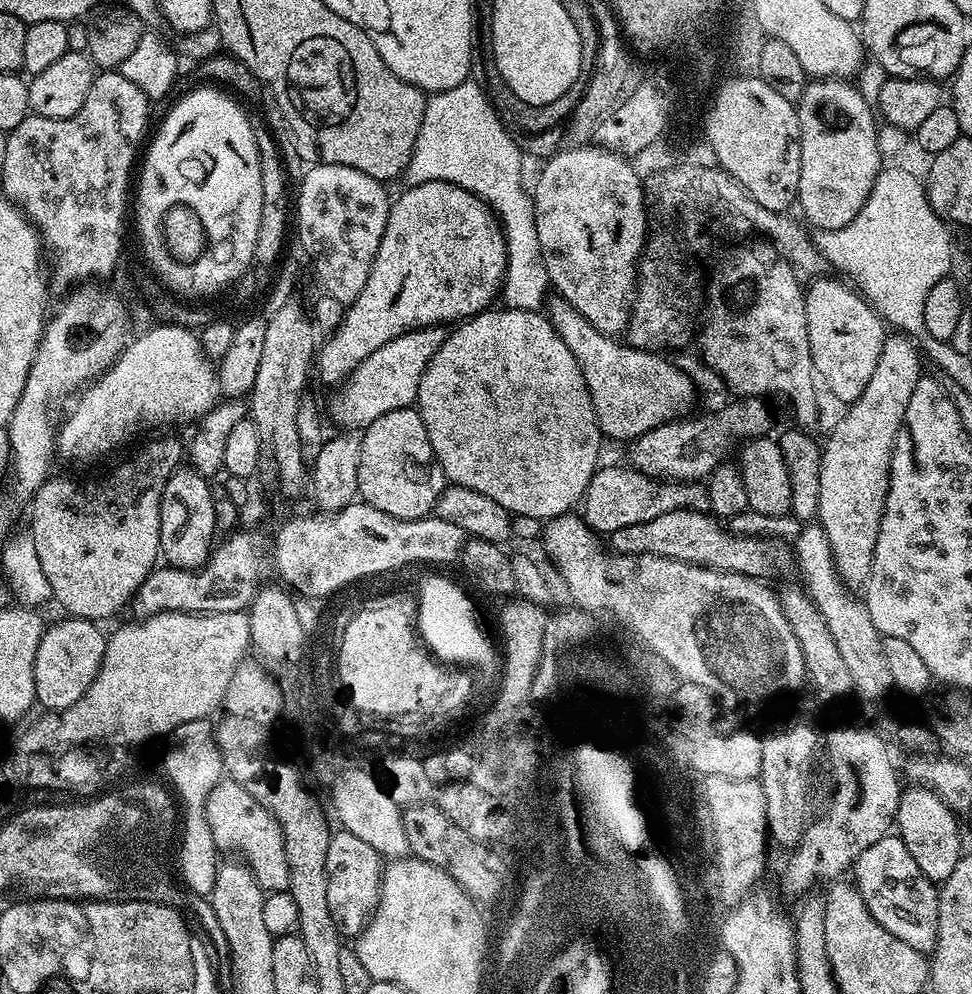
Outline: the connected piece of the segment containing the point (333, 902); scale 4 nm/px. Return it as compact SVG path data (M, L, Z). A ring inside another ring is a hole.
M336 830L328 838L328 901L330 914L341 937L359 936L365 924L372 919L380 900L382 857L357 835Z

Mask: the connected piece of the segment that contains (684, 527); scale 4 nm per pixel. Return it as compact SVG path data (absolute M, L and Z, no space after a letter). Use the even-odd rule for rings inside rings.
M688 508L668 511L661 510L644 522L614 530L610 533L611 551L625 552L631 556L649 552L717 572L737 572L753 578L763 577L763 572L788 572L794 568L794 552L789 545L787 548L776 540L759 540L756 536L735 536L707 511L691 512Z

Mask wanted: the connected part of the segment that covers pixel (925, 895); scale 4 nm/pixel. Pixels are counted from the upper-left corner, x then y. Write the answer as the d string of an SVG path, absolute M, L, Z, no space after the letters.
M886 835L874 846L867 847L851 866L850 876L866 910L870 910L883 928L890 930L894 938L906 942L906 946L931 953L938 934L938 888L918 870L918 862L910 858L910 850L906 850L899 835Z

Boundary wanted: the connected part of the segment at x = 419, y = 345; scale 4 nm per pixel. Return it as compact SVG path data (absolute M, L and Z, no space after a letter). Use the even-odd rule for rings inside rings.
M440 326L418 328L407 332L374 350L341 380L336 392L328 400L328 412L340 430L363 430L390 411L411 408L416 403L418 382L430 358L444 341L445 329Z

